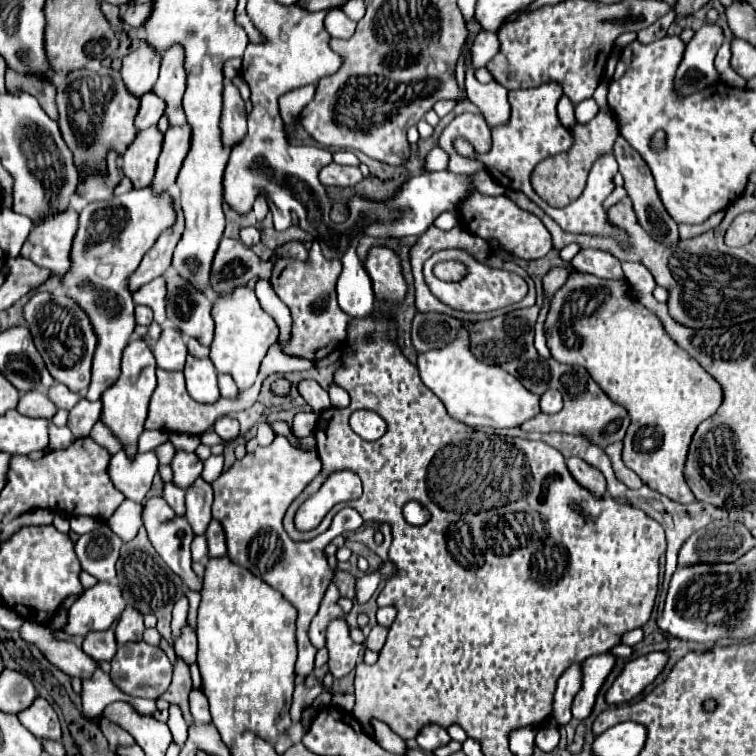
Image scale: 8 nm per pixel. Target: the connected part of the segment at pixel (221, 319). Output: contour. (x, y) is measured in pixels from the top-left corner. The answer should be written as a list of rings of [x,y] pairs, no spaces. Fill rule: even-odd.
[[[246,286],[236,288],[232,296],[220,296],[212,308],[212,318],[216,322],[216,330],[210,346],[210,360],[216,372],[230,374],[240,390],[250,388],[258,376],[258,368],[268,346],[278,340],[276,322],[262,310],[254,290]]]

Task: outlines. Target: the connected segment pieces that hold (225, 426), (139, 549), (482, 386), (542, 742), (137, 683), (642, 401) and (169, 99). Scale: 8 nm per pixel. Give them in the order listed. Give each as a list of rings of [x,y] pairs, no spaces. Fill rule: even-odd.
[[[230,416],[218,418],[218,420],[214,422],[214,430],[216,430],[216,434],[218,434],[224,442],[230,442],[230,440],[238,438],[238,434],[240,434],[238,420],[234,420],[234,418],[230,418]]]
[[[144,528],[138,530],[138,534],[132,542],[122,544],[116,572],[118,572],[116,580],[118,580],[118,586],[122,590],[126,604],[136,608],[138,612],[142,612],[142,616],[154,614],[158,618],[158,626],[156,626],[158,632],[162,634],[164,640],[174,644],[174,640],[170,636],[170,614],[172,614],[172,606],[176,604],[176,600],[182,598],[182,594],[184,594],[182,580],[178,580],[178,576],[174,576],[174,572],[170,572],[170,568],[166,564],[162,564],[162,558],[158,556],[158,552],[154,552]]]
[[[462,330],[460,336],[446,348],[418,354],[416,366],[420,370],[422,382],[440,396],[448,414],[466,426],[514,428],[538,414],[540,396],[526,390],[518,378],[504,372],[502,368],[478,362],[468,350],[466,330]]]
[[[545,726],[538,729],[535,745],[543,751],[552,751],[557,747],[559,740],[560,734],[558,726],[554,726],[554,728],[548,728],[548,726]]]
[[[146,642],[118,646],[118,652],[110,664],[112,664],[112,672],[110,672],[112,682],[128,696],[158,700],[168,690],[172,680],[172,664],[168,656],[162,652],[162,648],[148,646]]]
[[[574,274],[556,292],[544,322],[546,344],[554,360],[582,366],[606,396],[622,404],[630,416],[622,460],[646,486],[678,500],[694,502],[682,468],[694,428],[722,404],[718,382],[668,338],[660,320],[626,294],[624,280],[598,280]]]
[[[172,46],[166,50],[166,56],[162,56],[160,64],[160,76],[152,88],[156,96],[162,96],[166,100],[166,112],[170,128],[186,124],[186,116],[182,110],[182,94],[186,90],[186,72],[182,68],[182,48]]]

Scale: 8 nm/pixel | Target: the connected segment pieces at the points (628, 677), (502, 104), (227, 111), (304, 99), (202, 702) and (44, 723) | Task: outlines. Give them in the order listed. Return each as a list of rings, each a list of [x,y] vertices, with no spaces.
[[[652,652],[646,656],[632,658],[624,664],[622,672],[606,692],[606,704],[622,704],[638,696],[654,678],[662,672],[666,664],[664,652]]]
[[[471,52],[466,54],[465,88],[472,104],[476,104],[486,118],[488,126],[504,124],[510,118],[510,104],[508,104],[508,90],[502,88],[496,81],[481,84],[475,78],[472,68]]]
[[[226,82],[222,96],[222,140],[232,148],[236,140],[242,140],[242,136],[246,134],[246,108],[238,88],[232,82]]]
[[[314,84],[310,86],[302,86],[298,90],[290,90],[280,98],[280,116],[284,120],[284,124],[292,124],[298,120],[302,108],[314,98]]]
[[[198,690],[190,692],[190,712],[194,716],[194,722],[198,722],[198,724],[212,724],[212,718],[210,718],[210,712],[208,712],[208,700]]]
[[[36,696],[34,704],[30,704],[30,708],[24,708],[16,716],[20,724],[26,726],[36,738],[60,740],[60,722],[54,708],[48,704],[46,698]]]

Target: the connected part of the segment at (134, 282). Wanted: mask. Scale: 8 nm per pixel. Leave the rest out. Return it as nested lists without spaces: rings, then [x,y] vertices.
[[[178,210],[178,220],[174,222],[174,226],[170,226],[170,228],[166,228],[166,232],[162,232],[162,236],[154,242],[154,246],[144,254],[144,262],[140,262],[138,270],[130,276],[130,280],[128,280],[130,292],[134,292],[142,284],[162,276],[170,268],[172,252],[182,236],[182,232],[184,232],[184,216],[182,216],[182,210]]]

